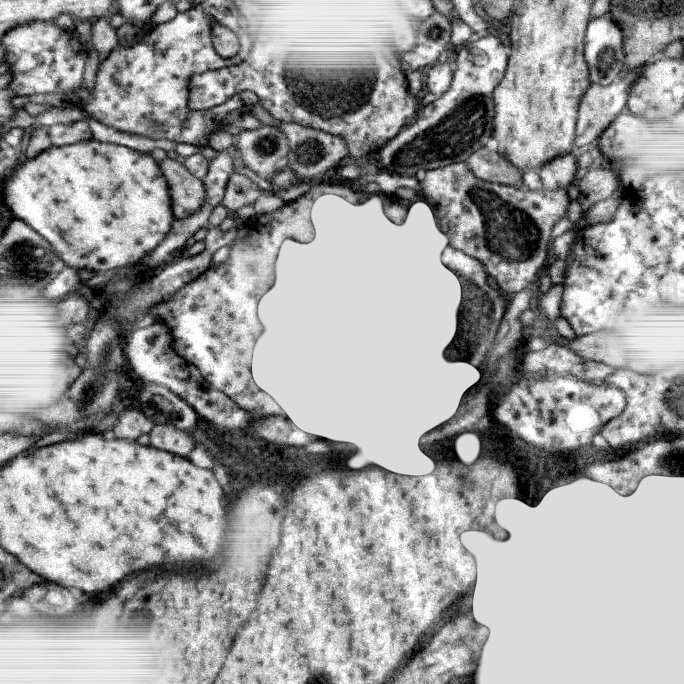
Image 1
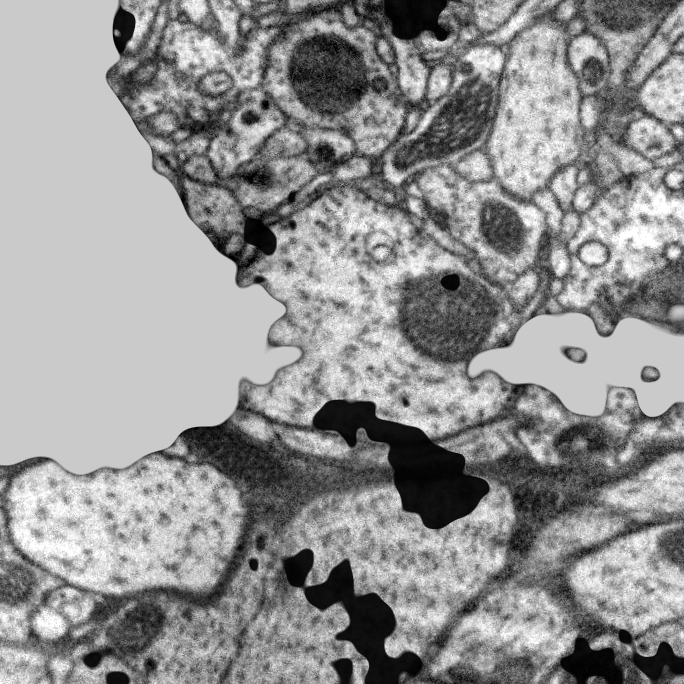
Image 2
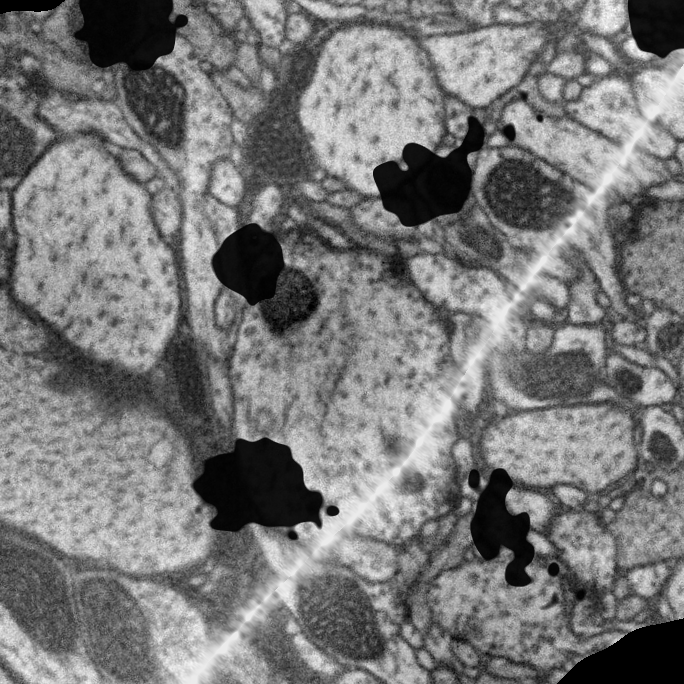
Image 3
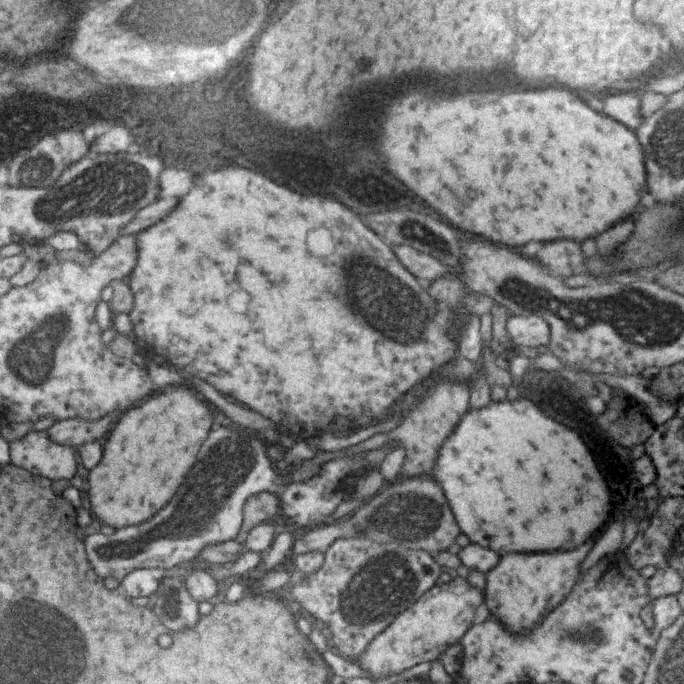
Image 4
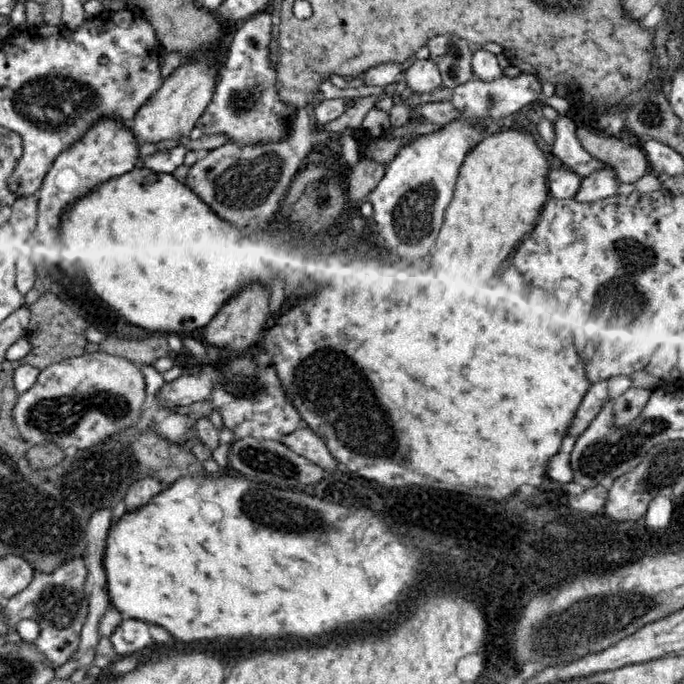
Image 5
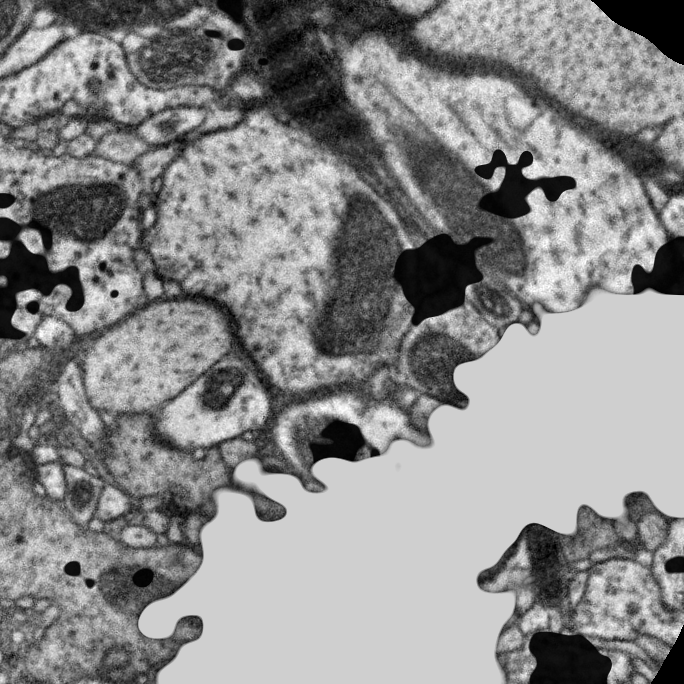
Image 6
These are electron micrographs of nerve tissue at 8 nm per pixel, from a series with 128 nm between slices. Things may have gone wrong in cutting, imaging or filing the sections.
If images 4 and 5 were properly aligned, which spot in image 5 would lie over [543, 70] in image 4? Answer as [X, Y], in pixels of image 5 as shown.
[206, 648]

